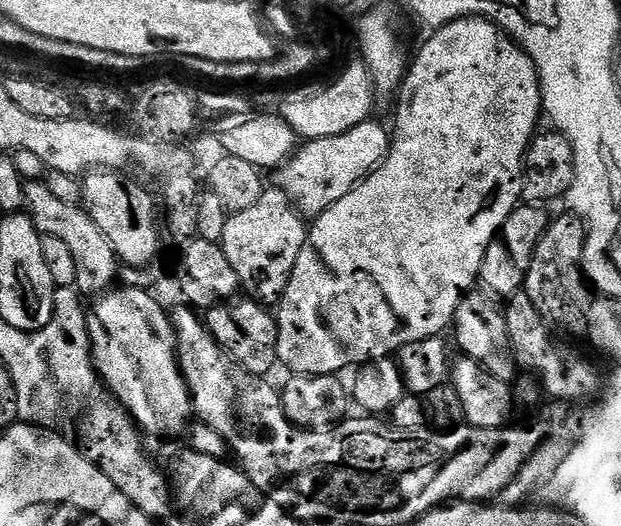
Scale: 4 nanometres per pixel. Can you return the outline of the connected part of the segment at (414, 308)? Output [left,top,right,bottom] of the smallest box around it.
[276,17,543,375]

